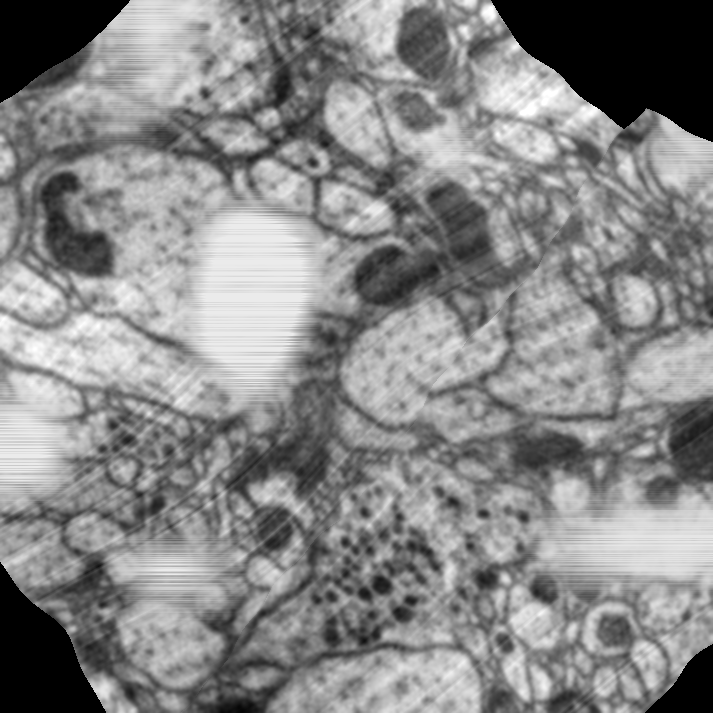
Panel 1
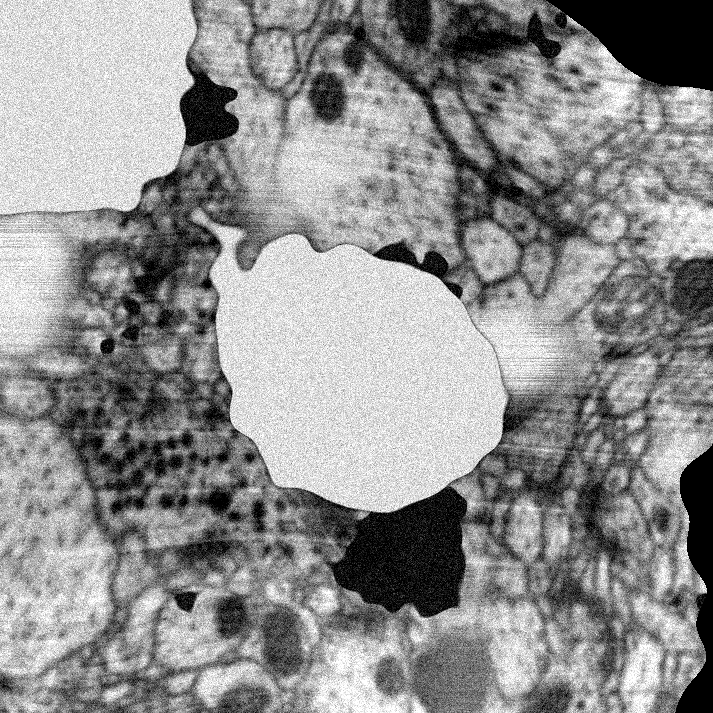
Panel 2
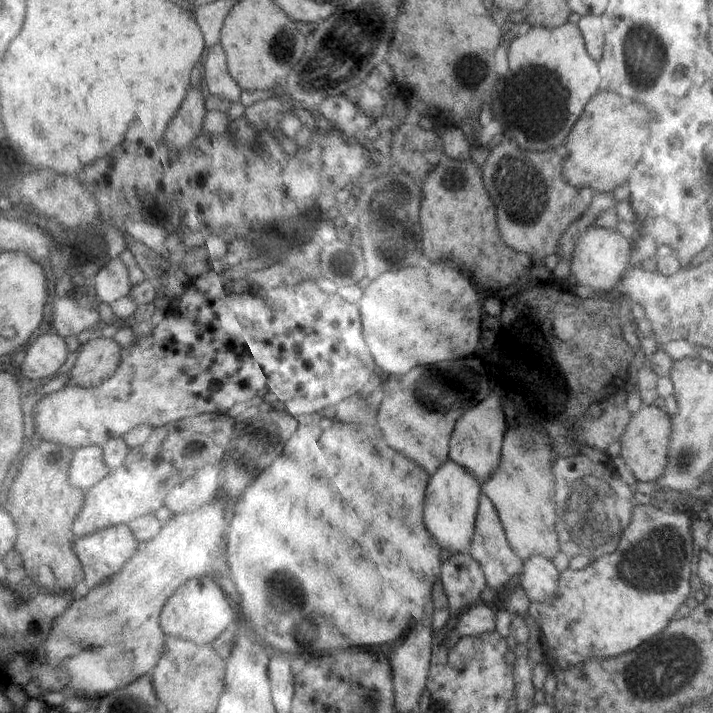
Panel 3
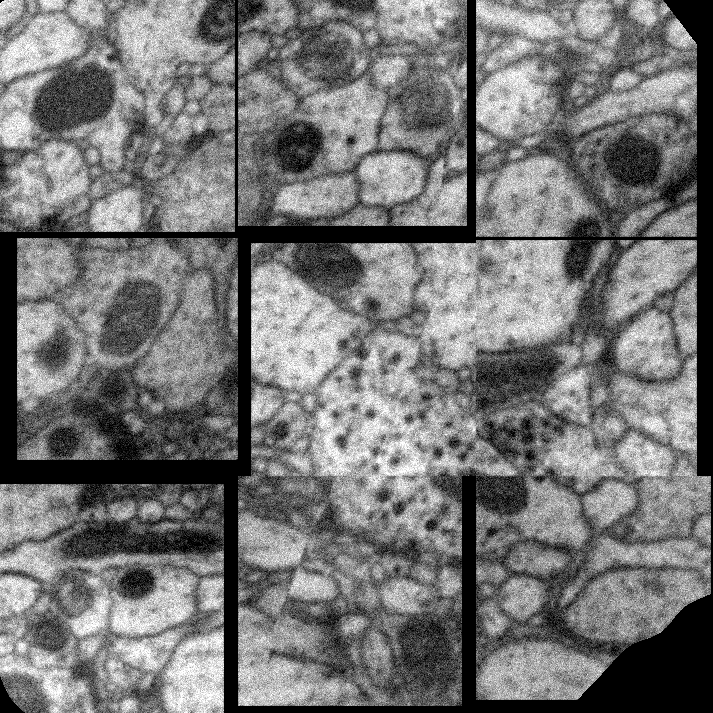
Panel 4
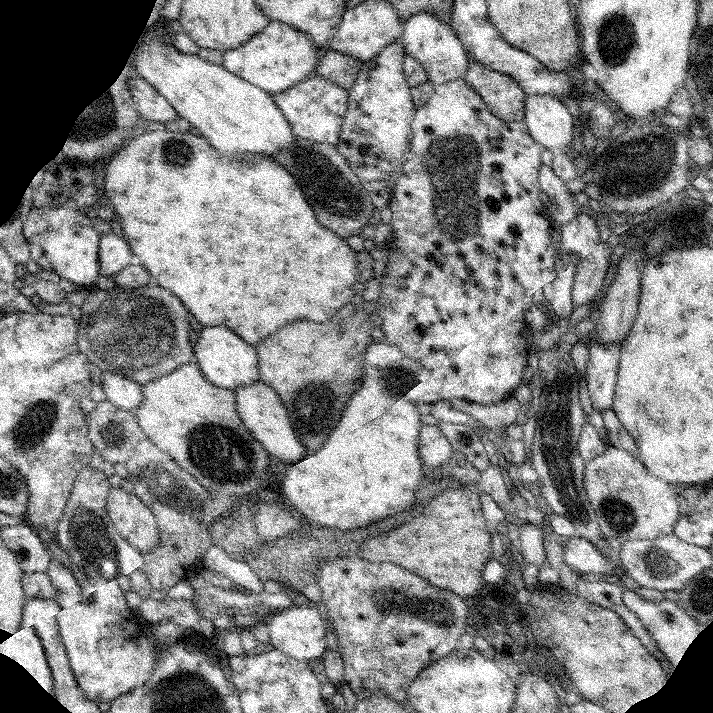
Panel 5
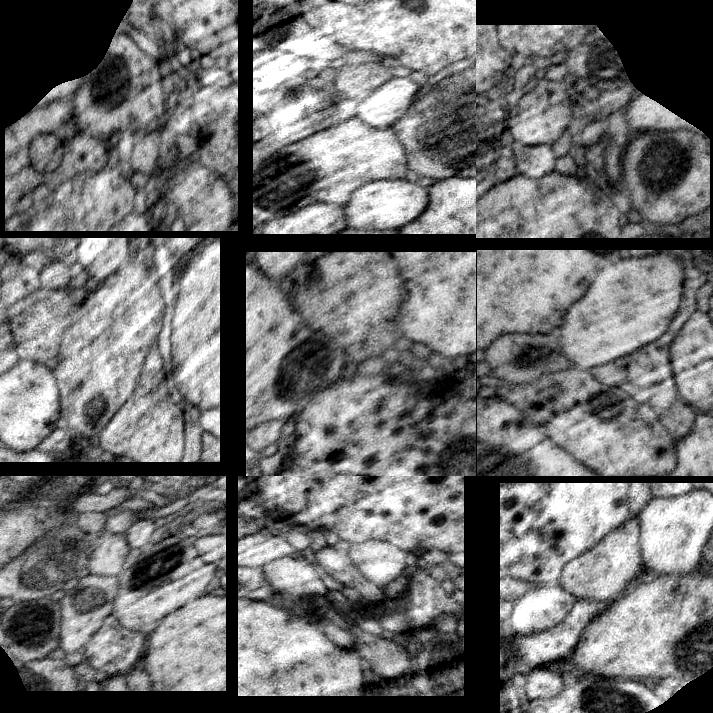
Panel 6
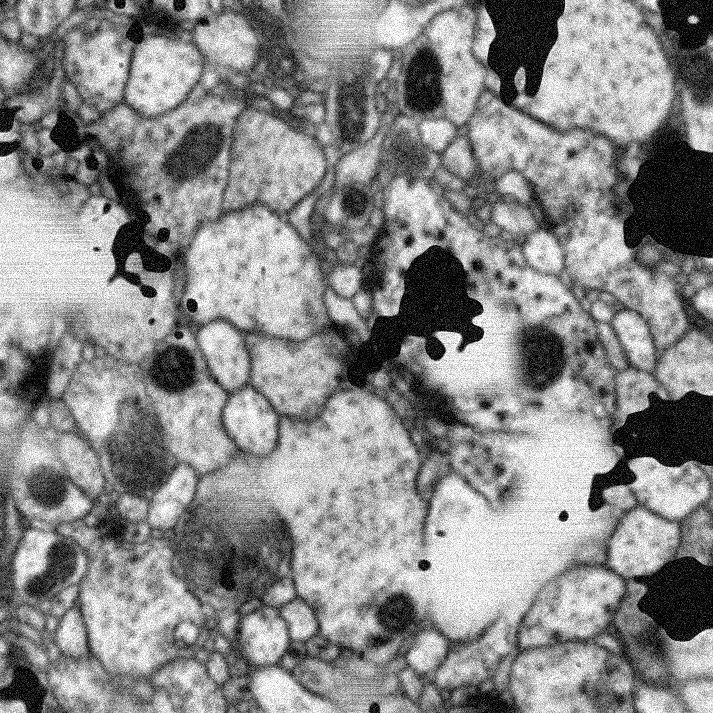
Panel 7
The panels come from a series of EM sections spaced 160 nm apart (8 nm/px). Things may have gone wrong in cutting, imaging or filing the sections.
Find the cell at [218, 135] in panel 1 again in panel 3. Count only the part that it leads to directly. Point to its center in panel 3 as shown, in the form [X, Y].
[409, 665]

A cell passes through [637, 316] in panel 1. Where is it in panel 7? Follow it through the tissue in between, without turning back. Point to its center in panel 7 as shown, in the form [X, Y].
[106, 225]

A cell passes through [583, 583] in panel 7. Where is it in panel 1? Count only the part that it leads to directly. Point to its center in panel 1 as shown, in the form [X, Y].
[21, 291]

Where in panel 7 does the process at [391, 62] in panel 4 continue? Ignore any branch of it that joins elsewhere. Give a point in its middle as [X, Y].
[166, 509]

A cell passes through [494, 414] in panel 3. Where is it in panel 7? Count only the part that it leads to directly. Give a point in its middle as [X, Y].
[224, 344]

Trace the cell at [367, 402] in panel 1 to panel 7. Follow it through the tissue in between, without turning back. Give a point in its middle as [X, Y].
[249, 268]

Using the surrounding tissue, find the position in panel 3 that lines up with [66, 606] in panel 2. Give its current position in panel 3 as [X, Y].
[153, 53]

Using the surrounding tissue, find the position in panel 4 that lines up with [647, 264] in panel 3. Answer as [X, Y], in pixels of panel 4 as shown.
[95, 177]

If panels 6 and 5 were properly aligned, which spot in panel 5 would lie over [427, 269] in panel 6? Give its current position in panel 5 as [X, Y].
[280, 318]

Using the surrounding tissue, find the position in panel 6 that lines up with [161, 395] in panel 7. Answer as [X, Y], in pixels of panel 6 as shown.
[280, 163]

